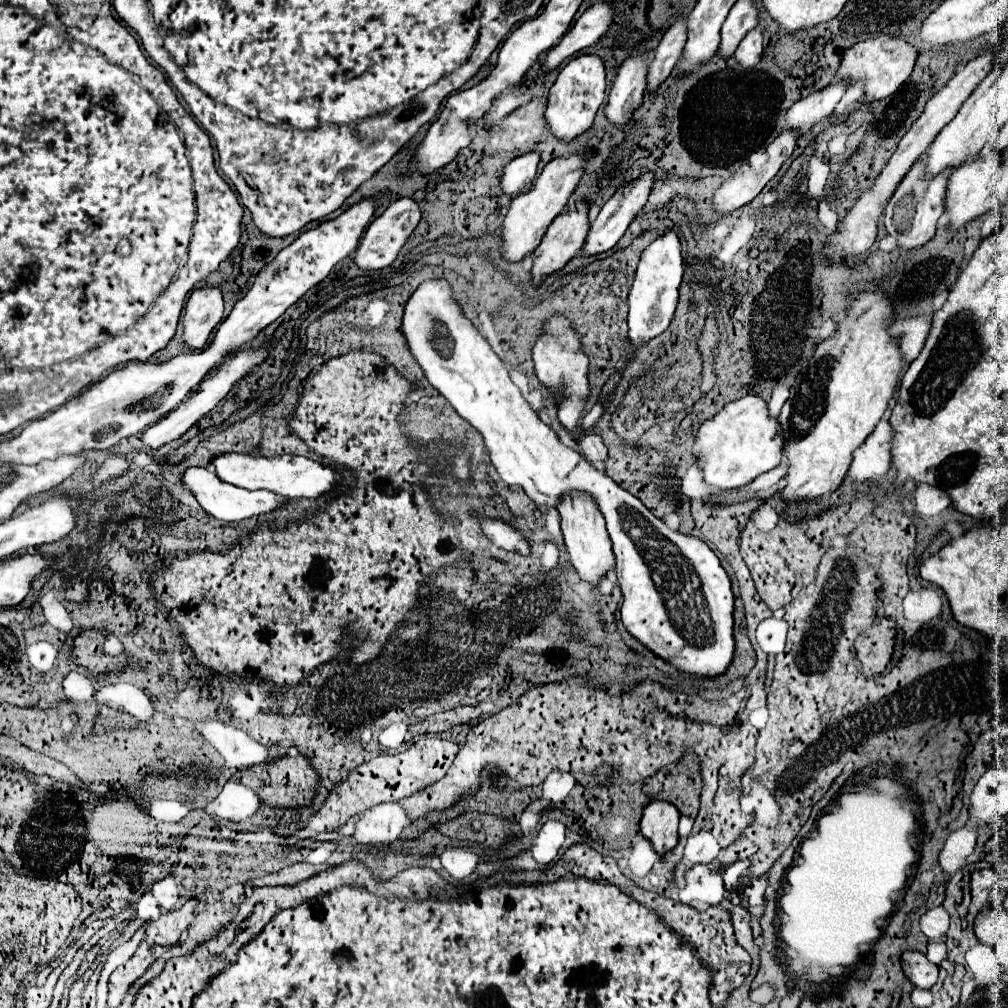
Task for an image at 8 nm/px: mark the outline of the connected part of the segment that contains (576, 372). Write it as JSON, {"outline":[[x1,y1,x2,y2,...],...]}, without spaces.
{"outline":[[555,314,547,324,545,324,545,334,535,342,533,346,533,362,535,362,535,372,539,376,539,380,551,388,553,392,557,392,557,400,559,400,559,420,561,424,573,432,587,396,589,396,589,384,587,384,587,368,589,368,589,360,587,356,581,352,581,344,579,338,575,334,575,330,571,328,569,320,561,314]]}

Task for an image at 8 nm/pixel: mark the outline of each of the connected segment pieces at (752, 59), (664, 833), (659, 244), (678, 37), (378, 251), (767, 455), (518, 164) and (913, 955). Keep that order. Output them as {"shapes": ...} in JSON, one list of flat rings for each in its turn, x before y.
{"shapes":[[[753,28,737,46,735,50,735,60,741,64,741,68,751,70,759,60,761,60,761,52,763,52,763,34]],[[653,800,643,812,641,832,653,844,655,852,661,858,667,852,671,852,679,842,677,824,679,824,679,810,673,804]],[[673,230,659,236,651,242,639,260,635,282,629,290,629,340,633,350,647,344,655,336,667,330,669,318,677,308,679,284,683,280,683,258,681,258,681,242]],[[687,18,677,20,669,30,663,34,663,40,659,42,653,62,647,68,647,84,645,84,645,94,653,96,659,86,669,78,671,70,675,68,679,60,679,52,683,50,683,40,687,40,687,32,683,32,687,24]],[[399,198,399,200,391,202,391,206,383,212,383,216,373,220,371,226,365,230,361,242,359,242,357,250,355,250,355,264,357,264,357,268,361,268,361,270,387,268,397,258,397,254,405,246,407,238,411,236,411,232,415,230,419,220,421,220,419,204,413,202,411,198]],[[749,394,741,400,729,402,721,412,701,424,693,444,693,458,701,460,699,468,703,470,707,486,719,488,721,492,735,492,779,466,783,460,781,448,783,436,779,436,779,422,769,418,765,400]],[[529,152,511,160,501,176,501,192,507,196,517,196,521,192,527,192,535,180,537,164,539,164,537,152]],[[905,952,901,956,901,964,903,964,903,972,905,976,917,986,917,988,925,988,931,990,937,982,937,974,939,968,927,960,925,954,921,952]]]}

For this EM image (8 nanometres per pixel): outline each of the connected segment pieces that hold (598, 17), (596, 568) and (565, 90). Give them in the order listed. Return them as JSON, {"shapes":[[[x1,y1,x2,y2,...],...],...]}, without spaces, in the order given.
{"shapes":[[[595,4,591,6,577,22,575,26,561,38,561,42,557,46,553,46,549,52,547,52,547,58,543,60,543,66,541,66,541,72,543,74,549,74,553,72,555,68,561,66,561,62,565,62,567,58,575,56,577,52,581,52,583,48,589,48,593,46,601,34,607,32,607,26,609,22,613,20,615,16,615,6,613,4]],[[567,496,567,500,559,502,559,514,571,564,575,566,581,580,589,582,591,586,599,586,599,580,615,570,615,554,611,550,603,514,595,508,595,504,591,504,591,500,587,500,587,496]],[[587,54,587,56,577,56,573,58,557,76,553,88,549,90,549,104,545,110,545,120,549,126,549,132,561,140,561,142,571,142,583,132,587,132,593,126,595,112,603,104,605,98,605,68,603,60,599,56]]]}

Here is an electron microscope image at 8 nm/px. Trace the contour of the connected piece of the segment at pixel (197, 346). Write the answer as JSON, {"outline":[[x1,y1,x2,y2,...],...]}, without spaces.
{"outline":[[219,288,191,292,183,314,183,342,191,350,203,350,209,336,223,320,223,296]]}

